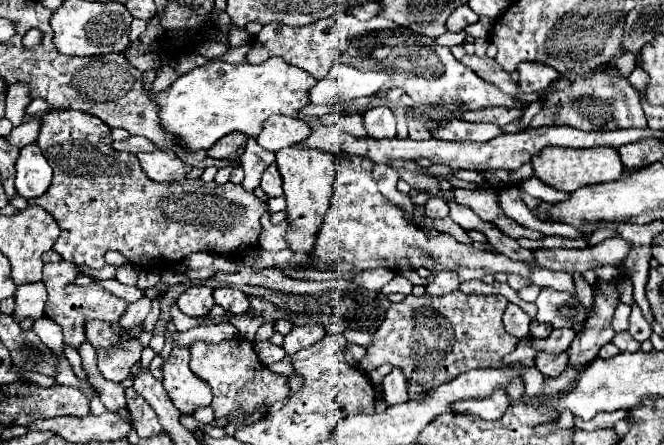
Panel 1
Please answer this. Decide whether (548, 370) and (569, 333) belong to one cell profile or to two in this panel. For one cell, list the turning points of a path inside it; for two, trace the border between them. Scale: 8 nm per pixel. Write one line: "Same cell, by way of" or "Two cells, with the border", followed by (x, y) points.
Two cells, with the border (537, 351), (545, 351), (545, 353), (552, 354), (567, 352)

